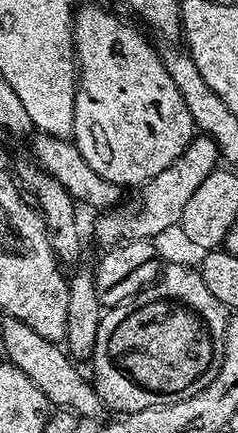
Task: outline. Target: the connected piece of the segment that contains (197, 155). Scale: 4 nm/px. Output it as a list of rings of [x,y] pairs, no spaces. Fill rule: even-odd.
[[[204,133],[194,134],[192,141],[179,153],[177,160],[163,173],[159,173],[148,183],[140,188],[141,207],[118,206],[116,209],[106,210],[97,219],[93,231],[97,234],[97,239],[105,245],[120,245],[126,241],[134,239],[144,239],[146,241],[156,240],[156,235],[161,235],[164,231],[169,231],[180,224],[183,217],[183,209],[187,206],[187,200],[203,185],[203,181],[218,170],[221,159],[221,149],[217,142]]]

